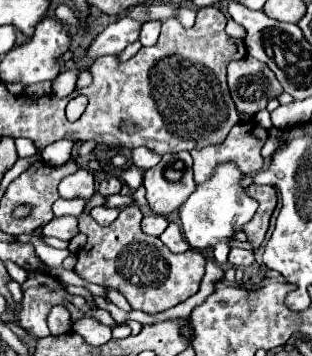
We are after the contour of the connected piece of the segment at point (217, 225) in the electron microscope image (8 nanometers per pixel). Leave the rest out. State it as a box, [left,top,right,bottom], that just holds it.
[178,161,258,263]

